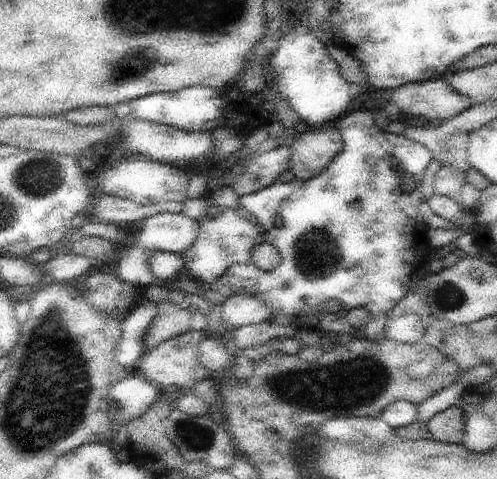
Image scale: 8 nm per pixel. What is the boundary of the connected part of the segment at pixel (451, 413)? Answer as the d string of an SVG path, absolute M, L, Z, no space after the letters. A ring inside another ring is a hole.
M457 405L436 414L427 426L431 438L442 443L463 444L466 429L464 412Z

